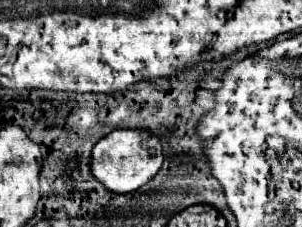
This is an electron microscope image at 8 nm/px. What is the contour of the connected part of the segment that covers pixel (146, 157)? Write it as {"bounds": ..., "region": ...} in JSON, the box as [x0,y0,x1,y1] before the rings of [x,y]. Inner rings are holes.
{"bounds":[91,128,163,194],"region":[[[119,128],[101,138],[91,152],[91,172],[107,186],[107,190],[117,194],[127,194],[149,182],[163,164],[163,148],[159,136],[149,130],[129,130]]]}

